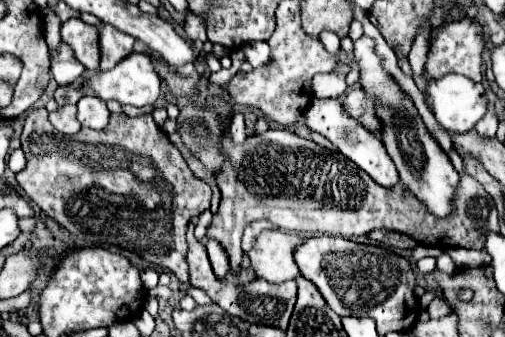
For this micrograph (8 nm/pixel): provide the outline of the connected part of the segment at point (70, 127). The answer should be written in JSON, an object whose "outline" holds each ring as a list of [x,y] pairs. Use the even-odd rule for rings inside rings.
{"outline":[[[64,105],[58,111],[50,113],[50,121],[64,135],[76,135],[82,127],[76,119],[76,105]]]}

